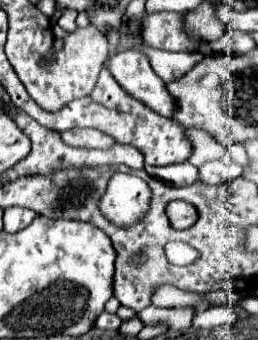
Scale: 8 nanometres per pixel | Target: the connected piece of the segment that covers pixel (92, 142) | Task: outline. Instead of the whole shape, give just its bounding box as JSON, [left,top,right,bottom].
[62,128,116,150]

